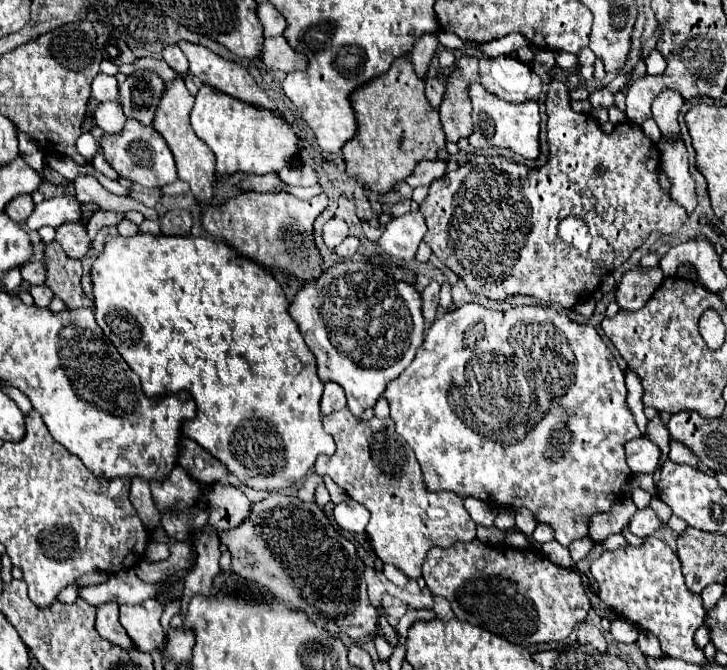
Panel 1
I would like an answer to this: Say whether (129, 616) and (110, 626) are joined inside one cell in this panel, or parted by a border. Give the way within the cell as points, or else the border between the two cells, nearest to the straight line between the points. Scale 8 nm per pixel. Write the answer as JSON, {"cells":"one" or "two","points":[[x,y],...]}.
{"cells":"two","points":[[119,606],[120,623],[122,624],[122,627],[126,630],[126,633],[128,633],[128,635],[131,637],[131,640],[134,641],[137,648]]}

